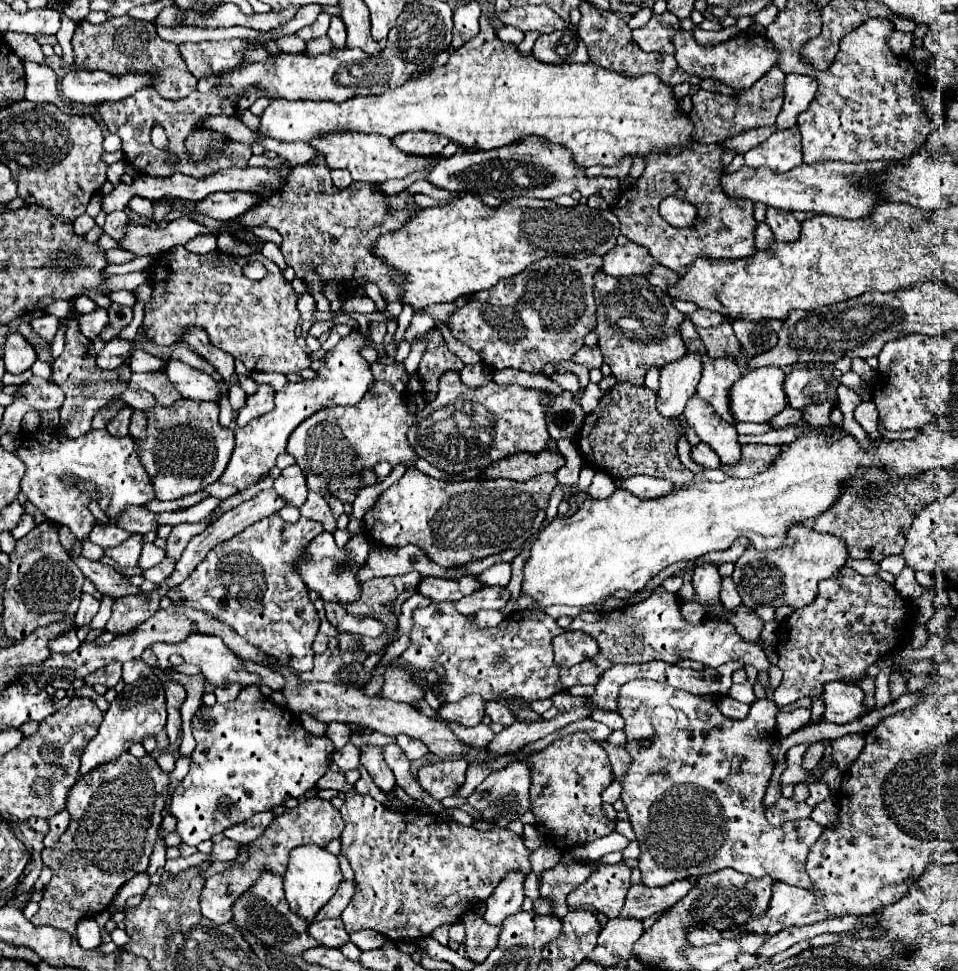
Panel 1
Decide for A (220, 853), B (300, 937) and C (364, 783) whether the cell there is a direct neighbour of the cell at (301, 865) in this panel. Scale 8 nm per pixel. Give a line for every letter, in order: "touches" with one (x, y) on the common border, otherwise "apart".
A: apart
B: touches (289, 904)
C: apart

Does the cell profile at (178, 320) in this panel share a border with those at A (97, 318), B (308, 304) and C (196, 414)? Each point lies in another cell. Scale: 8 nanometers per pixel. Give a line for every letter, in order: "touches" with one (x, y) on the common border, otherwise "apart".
A: apart
B: touches (297, 303)
C: apart

